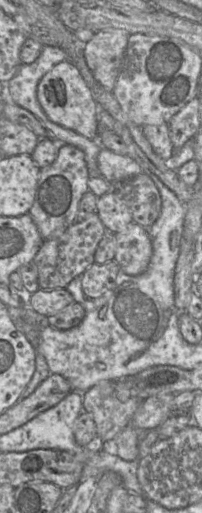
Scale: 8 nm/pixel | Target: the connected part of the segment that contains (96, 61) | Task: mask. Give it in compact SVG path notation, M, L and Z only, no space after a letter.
M107 28L94 33L92 39L83 45L85 61L95 80L107 91L112 92L119 76L127 50L130 34L122 29Z

